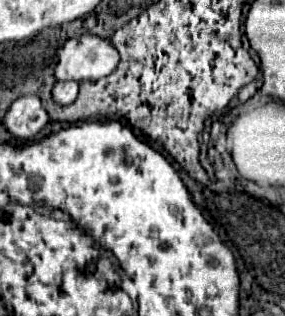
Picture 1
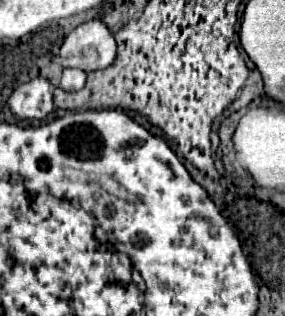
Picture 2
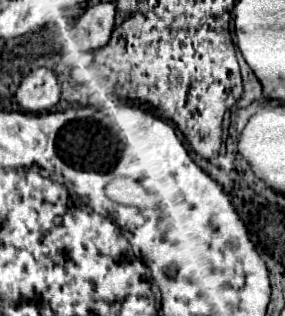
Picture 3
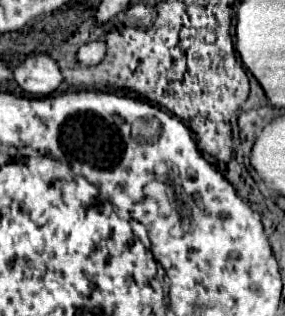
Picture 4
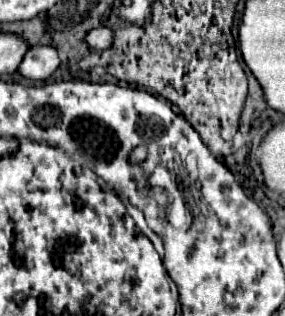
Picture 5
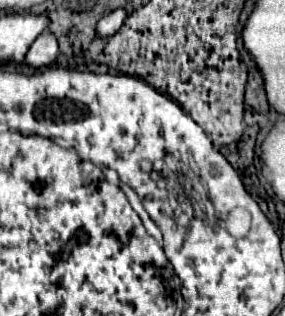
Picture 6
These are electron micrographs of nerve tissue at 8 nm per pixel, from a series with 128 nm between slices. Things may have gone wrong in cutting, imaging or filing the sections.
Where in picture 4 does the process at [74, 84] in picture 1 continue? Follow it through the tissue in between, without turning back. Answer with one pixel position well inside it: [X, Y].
[91, 54]

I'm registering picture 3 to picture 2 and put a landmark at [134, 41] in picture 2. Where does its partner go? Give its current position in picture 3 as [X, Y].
[132, 37]

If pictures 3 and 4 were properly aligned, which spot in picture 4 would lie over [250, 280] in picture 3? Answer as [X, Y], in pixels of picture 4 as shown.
[252, 284]

